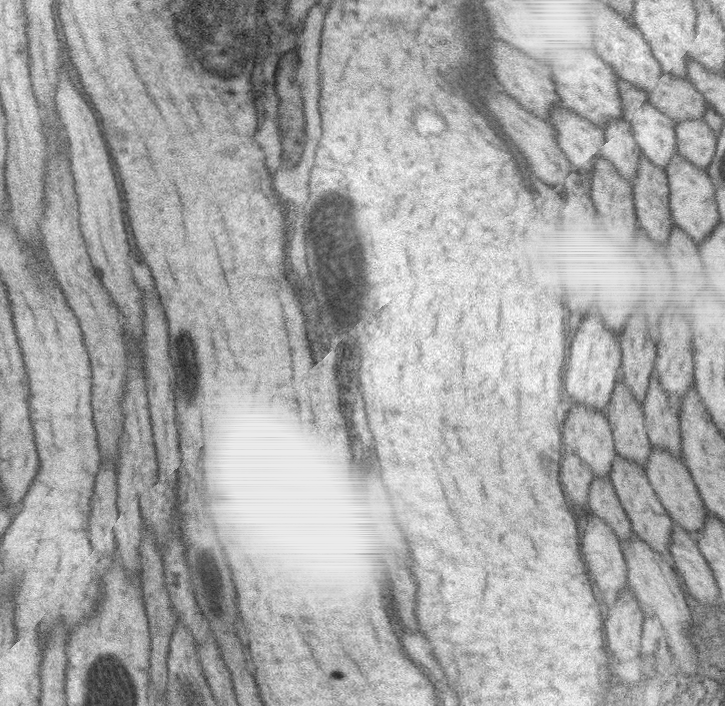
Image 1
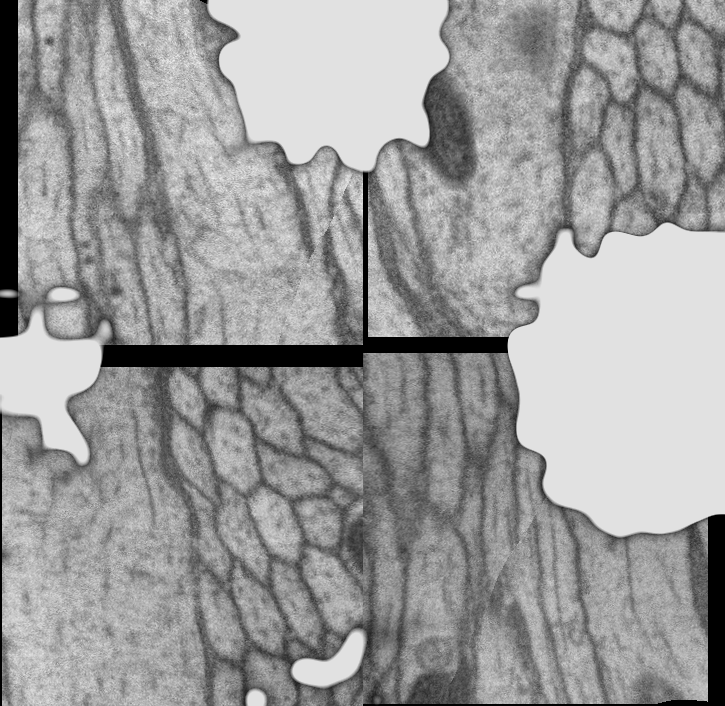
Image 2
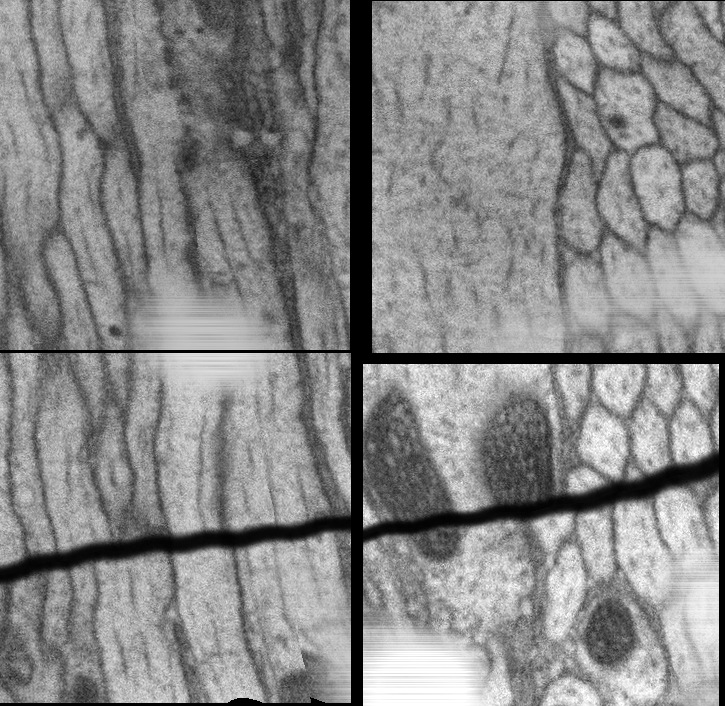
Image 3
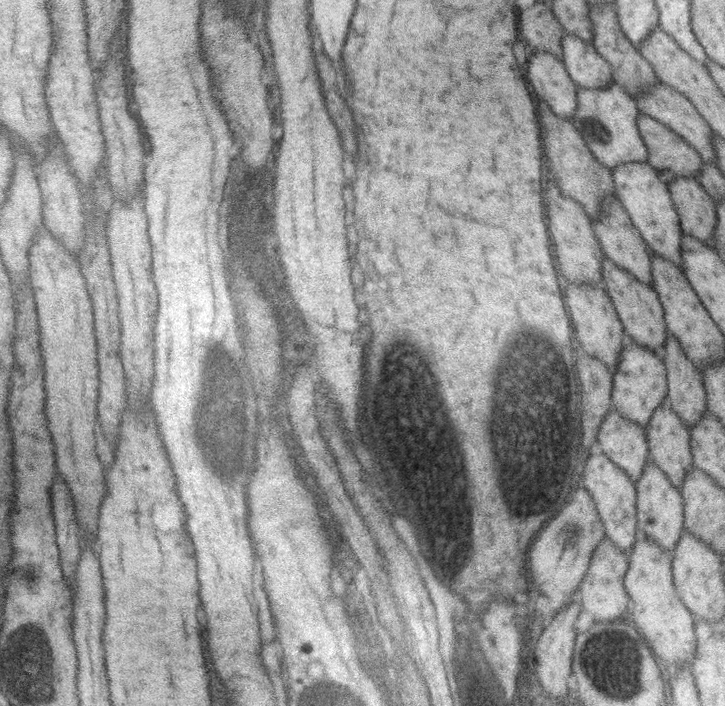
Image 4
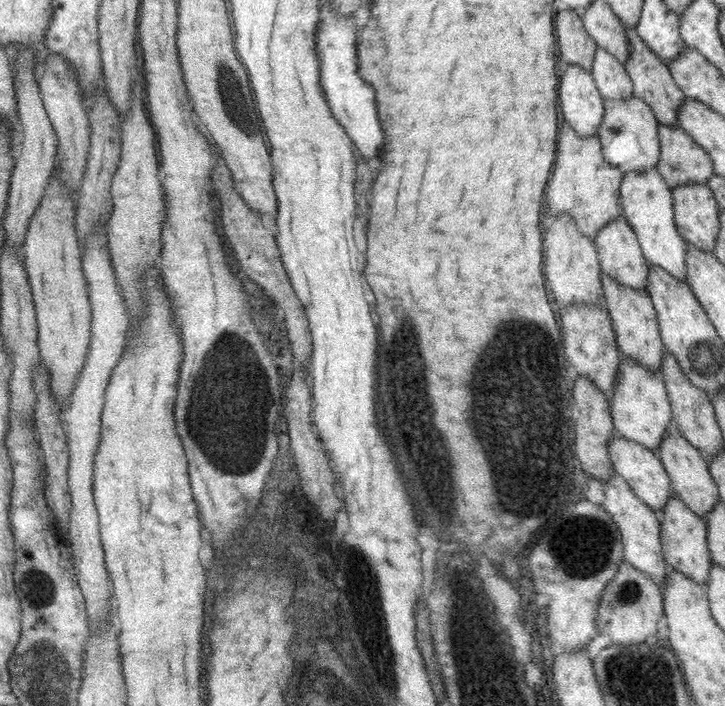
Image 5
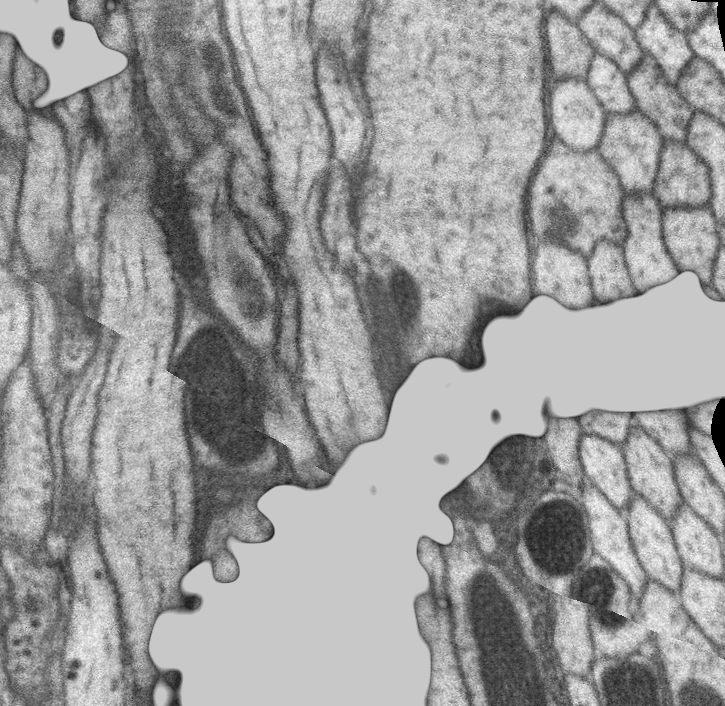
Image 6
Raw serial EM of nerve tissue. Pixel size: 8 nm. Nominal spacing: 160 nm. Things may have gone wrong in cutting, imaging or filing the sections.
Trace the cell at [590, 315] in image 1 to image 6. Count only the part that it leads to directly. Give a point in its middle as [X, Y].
[603, 464]

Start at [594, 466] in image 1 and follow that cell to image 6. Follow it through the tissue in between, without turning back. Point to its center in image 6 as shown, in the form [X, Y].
[607, 527]

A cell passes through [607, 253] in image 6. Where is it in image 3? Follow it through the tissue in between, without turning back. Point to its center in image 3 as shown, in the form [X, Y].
[615, 199]

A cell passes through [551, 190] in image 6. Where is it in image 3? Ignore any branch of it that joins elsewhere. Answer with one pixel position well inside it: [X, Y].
[579, 109]

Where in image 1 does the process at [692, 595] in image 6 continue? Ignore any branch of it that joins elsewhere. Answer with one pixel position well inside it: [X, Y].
[668, 476]

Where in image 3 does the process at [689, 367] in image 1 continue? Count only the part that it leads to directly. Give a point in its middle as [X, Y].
[691, 446]

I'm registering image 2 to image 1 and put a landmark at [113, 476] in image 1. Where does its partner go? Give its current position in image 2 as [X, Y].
[459, 467]

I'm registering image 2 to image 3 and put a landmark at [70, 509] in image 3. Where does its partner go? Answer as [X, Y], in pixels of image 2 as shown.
[419, 484]

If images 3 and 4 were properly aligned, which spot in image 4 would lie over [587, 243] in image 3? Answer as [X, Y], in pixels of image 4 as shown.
[579, 246]

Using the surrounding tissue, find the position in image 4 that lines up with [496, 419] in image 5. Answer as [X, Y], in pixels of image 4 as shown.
[506, 415]

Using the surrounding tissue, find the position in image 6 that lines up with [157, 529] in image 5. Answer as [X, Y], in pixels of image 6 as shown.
[154, 536]

